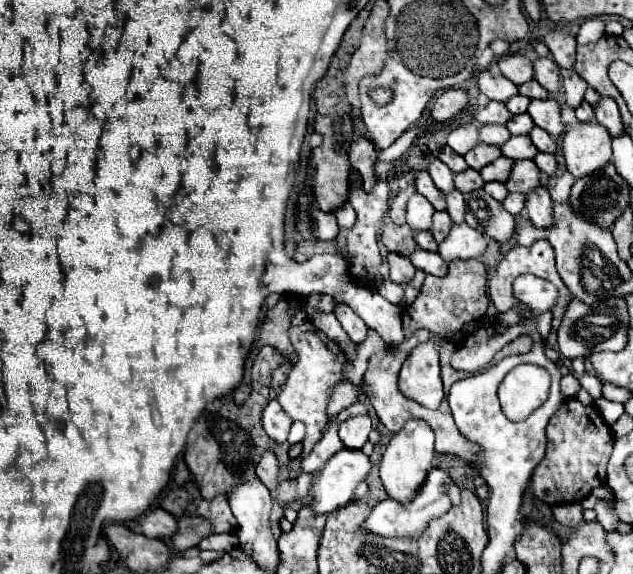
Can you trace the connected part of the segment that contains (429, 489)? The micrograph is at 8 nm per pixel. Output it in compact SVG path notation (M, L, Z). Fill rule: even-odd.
M432 469L412 501L406 501L406 503L398 503L392 499L378 501L368 521L364 523L364 529L380 533L384 537L418 537L424 531L424 525L428 525L432 517L440 517L450 509L452 503L448 497L448 481L450 481L448 473L444 473L442 469Z

